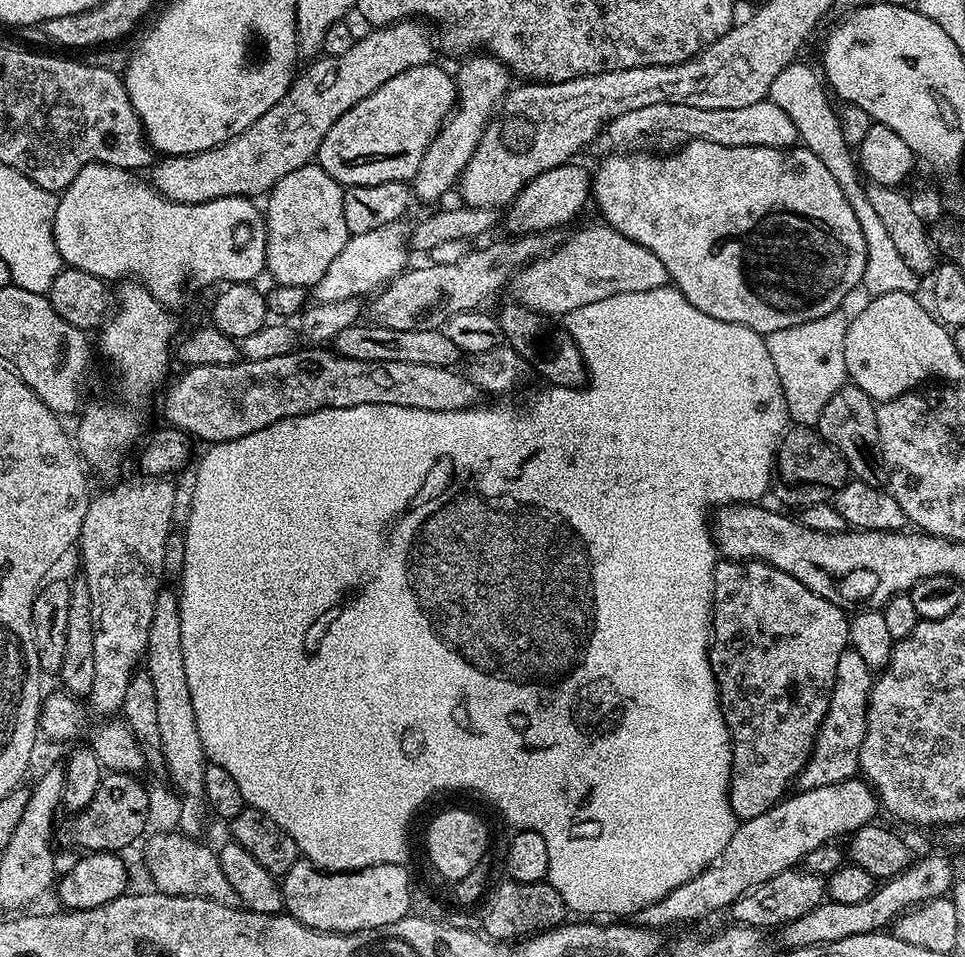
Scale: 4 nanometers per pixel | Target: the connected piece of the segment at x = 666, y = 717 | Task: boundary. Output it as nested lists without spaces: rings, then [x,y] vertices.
[[[665,286],[665,287],[663,287],[663,288],[659,288],[659,289],[658,289],[658,290],[642,290],[642,291],[641,291],[641,292],[631,292],[631,293],[630,293],[630,294],[614,294],[614,295],[613,295],[613,296],[611,296],[611,297],[610,297],[610,298],[602,298],[602,302],[590,302],[590,306],[582,306],[582,307],[581,307],[581,308],[579,308],[579,309],[578,309],[578,310],[574,310],[574,311],[573,311],[573,312],[569,312],[569,313],[568,313],[568,315],[567,315],[567,317],[566,317],[566,330],[567,330],[567,332],[568,332],[568,333],[570,333],[570,334],[571,334],[571,336],[572,336],[572,337],[573,337],[573,338],[574,338],[574,342],[575,342],[575,343],[576,343],[576,345],[578,345],[578,347],[580,347],[580,353],[581,353],[581,354],[582,354],[582,358],[583,358],[583,359],[584,359],[584,367],[585,367],[585,369],[586,369],[586,376],[587,376],[587,380],[586,380],[586,383],[585,383],[585,384],[584,384],[584,385],[583,385],[583,386],[577,386],[577,387],[574,387],[574,388],[563,388],[563,387],[561,387],[561,386],[548,386],[548,387],[545,387],[545,389],[546,389],[546,390],[545,390],[545,392],[540,392],[540,393],[538,393],[538,394],[537,394],[537,396],[536,396],[536,397],[534,397],[534,398],[533,398],[533,400],[532,400],[532,401],[530,401],[530,402],[529,402],[529,404],[528,404],[528,405],[526,405],[526,406],[525,406],[525,408],[480,408],[480,407],[481,407],[481,406],[473,406],[473,407],[471,407],[471,408],[463,408],[463,409],[462,409],[462,410],[422,410],[422,409],[421,409],[421,408],[411,408],[411,407],[410,407],[410,406],[398,406],[398,405],[397,405],[397,404],[363,404],[363,405],[362,405],[362,406],[350,406],[350,407],[349,407],[349,408],[323,408],[323,409],[322,409],[322,410],[318,410],[318,411],[317,411],[317,412],[311,412],[311,413],[310,413],[310,414],[302,414],[302,415],[301,415],[301,416],[296,416],[296,417],[294,417],[294,418],[286,418],[286,419],[285,419],[285,420],[283,420],[283,421],[282,421],[282,422],[274,422],[274,423],[273,423],[273,424],[271,424],[271,425],[270,425],[270,426],[266,426],[266,427],[265,427],[265,428],[263,428],[263,429],[262,429],[262,430],[254,430],[254,434],[246,434],[246,435],[245,435],[245,436],[243,436],[243,437],[242,437],[242,438],[234,438],[234,439],[233,439],[233,440],[227,440],[227,441],[226,441],[226,442],[222,442],[222,443],[221,443],[221,444],[212,444],[212,445],[211,445],[211,447],[209,447],[209,449],[210,449],[210,450],[209,450],[209,452],[208,452],[208,453],[206,453],[206,454],[205,454],[205,456],[204,456],[204,457],[202,457],[202,458],[201,458],[201,460],[200,460],[200,465],[198,465],[198,466],[197,466],[197,468],[196,468],[196,485],[194,485],[194,486],[193,486],[193,488],[192,488],[192,509],[190,509],[190,510],[189,510],[189,512],[188,512],[188,528],[187,528],[187,527],[186,527],[186,529],[185,529],[185,530],[184,530],[184,531],[183,531],[183,533],[184,533],[184,536],[185,536],[185,542],[186,542],[186,554],[185,554],[185,566],[184,566],[184,573],[183,573],[183,575],[182,575],[182,581],[184,581],[184,592],[183,592],[183,591],[182,591],[182,615],[183,615],[183,618],[184,618],[184,661],[185,661],[185,662],[186,662],[186,670],[187,670],[187,671],[188,671],[188,675],[189,675],[189,677],[192,677],[192,678],[194,678],[194,699],[195,699],[195,701],[196,701],[196,721],[197,721],[197,722],[198,722],[198,730],[199,730],[199,731],[200,731],[200,733],[201,733],[201,734],[202,734],[202,742],[203,742],[203,743],[204,743],[204,754],[205,754],[205,757],[207,757],[207,759],[208,759],[208,760],[209,760],[209,761],[211,761],[211,763],[214,763],[214,764],[217,764],[217,765],[218,765],[218,766],[222,766],[222,770],[226,770],[226,771],[227,771],[227,772],[229,772],[229,773],[230,773],[230,778],[234,778],[234,782],[238,782],[238,790],[242,790],[242,798],[243,798],[243,799],[244,799],[244,803],[245,803],[245,805],[247,805],[247,807],[249,807],[249,808],[257,808],[257,809],[258,809],[258,810],[262,810],[262,814],[266,814],[266,815],[267,815],[267,816],[269,816],[269,817],[270,817],[270,818],[274,818],[274,822],[278,822],[278,826],[282,826],[282,830],[286,830],[286,834],[290,834],[290,838],[294,838],[294,842],[295,842],[295,843],[296,843],[296,844],[297,844],[297,845],[298,845],[298,846],[299,846],[299,847],[300,847],[300,855],[301,855],[301,857],[303,857],[303,859],[305,859],[305,860],[309,860],[309,862],[311,862],[311,864],[314,864],[314,865],[316,865],[316,867],[317,867],[317,868],[319,868],[319,869],[321,869],[321,870],[323,870],[323,871],[326,871],[326,872],[357,872],[357,871],[358,871],[358,870],[362,870],[362,869],[363,869],[363,868],[369,868],[369,867],[370,867],[370,866],[382,866],[382,865],[383,865],[383,864],[402,864],[402,865],[407,865],[407,864],[408,864],[408,863],[409,863],[409,861],[408,861],[408,827],[410,827],[410,826],[411,826],[411,824],[412,824],[412,815],[414,815],[414,814],[415,814],[415,812],[416,812],[416,811],[418,811],[418,810],[419,810],[419,808],[420,808],[420,807],[422,807],[422,806],[423,806],[423,804],[424,804],[424,803],[426,803],[426,802],[427,802],[427,800],[428,800],[428,799],[430,799],[430,798],[431,798],[431,796],[432,796],[432,795],[434,795],[434,794],[435,794],[435,792],[444,792],[444,791],[446,791],[446,790],[447,790],[447,788],[473,788],[473,790],[474,790],[474,791],[476,791],[476,792],[481,792],[481,794],[482,794],[482,795],[484,795],[484,796],[485,796],[485,798],[486,798],[486,799],[488,799],[488,800],[493,800],[493,802],[494,802],[494,803],[496,803],[496,808],[497,808],[497,810],[498,810],[498,811],[500,811],[500,812],[501,812],[501,814],[502,814],[502,815],[504,815],[504,816],[505,816],[505,818],[506,818],[506,819],[508,819],[508,820],[509,820],[509,822],[510,822],[510,823],[512,823],[512,824],[517,824],[517,825],[516,825],[516,826],[515,826],[515,827],[516,827],[516,828],[517,828],[517,829],[520,829],[520,830],[527,830],[527,831],[530,831],[530,832],[537,832],[537,833],[538,833],[538,834],[542,834],[542,838],[543,838],[543,840],[544,840],[544,841],[546,841],[546,850],[547,850],[547,851],[548,851],[548,853],[549,853],[549,854],[550,854],[550,866],[549,866],[549,867],[548,867],[548,878],[547,878],[547,883],[549,883],[549,884],[552,884],[552,885],[553,885],[553,886],[554,886],[554,890],[558,890],[558,894],[562,894],[562,902],[566,902],[566,906],[567,906],[567,907],[568,907],[568,910],[569,910],[569,913],[572,913],[572,914],[576,914],[576,912],[585,912],[585,914],[586,914],[586,915],[588,915],[588,916],[585,916],[585,917],[588,917],[588,918],[628,918],[628,917],[631,917],[631,916],[632,916],[632,915],[633,915],[633,914],[635,914],[635,913],[637,913],[637,912],[641,912],[641,910],[642,910],[642,909],[644,909],[644,908],[645,908],[645,907],[646,907],[646,906],[650,906],[650,905],[651,905],[651,904],[653,904],[653,903],[654,903],[654,902],[658,902],[658,901],[659,901],[659,900],[661,900],[661,898],[662,898],[662,897],[664,897],[664,896],[665,896],[665,895],[666,895],[666,894],[670,894],[670,890],[674,890],[674,889],[675,889],[675,888],[677,888],[677,887],[678,887],[678,886],[682,886],[682,885],[683,885],[683,884],[685,884],[685,883],[686,883],[686,882],[690,882],[690,878],[694,878],[694,877],[695,877],[695,876],[696,876],[696,875],[697,875],[697,874],[698,874],[698,873],[700,873],[700,871],[701,871],[701,870],[703,870],[703,869],[704,869],[704,868],[705,868],[705,867],[706,867],[706,866],[710,866],[710,862],[714,862],[714,858],[718,858],[718,854],[722,854],[722,850],[726,850],[726,842],[730,842],[730,838],[731,838],[731,837],[732,837],[732,836],[733,836],[733,834],[735,834],[735,832],[736,832],[736,830],[737,830],[737,827],[738,827],[738,821],[737,821],[737,818],[736,818],[736,816],[735,816],[735,814],[734,814],[734,813],[733,813],[733,812],[732,812],[732,807],[731,807],[731,806],[730,806],[730,802],[729,802],[729,801],[728,801],[728,785],[729,785],[729,783],[730,783],[730,777],[731,777],[731,775],[732,775],[732,742],[731,742],[731,739],[730,739],[730,737],[729,737],[729,734],[728,734],[728,723],[726,723],[726,721],[724,721],[724,711],[723,711],[723,710],[722,710],[722,709],[720,709],[720,698],[719,698],[719,695],[718,695],[718,689],[717,689],[717,686],[716,686],[716,679],[715,679],[715,678],[714,678],[714,674],[713,674],[713,673],[712,673],[712,667],[711,667],[711,666],[710,666],[710,662],[709,662],[709,661],[708,661],[708,649],[709,649],[709,647],[710,647],[710,641],[711,641],[711,638],[712,638],[712,595],[713,595],[713,594],[714,594],[714,574],[715,574],[715,573],[716,573],[716,565],[717,565],[717,563],[718,563],[718,545],[717,545],[717,543],[716,543],[716,541],[715,541],[715,539],[714,539],[714,532],[713,532],[713,529],[712,529],[712,528],[711,528],[711,527],[710,527],[710,524],[709,524],[709,528],[708,528],[708,507],[710,507],[710,506],[711,506],[711,504],[716,504],[716,503],[717,503],[717,504],[716,504],[716,505],[719,505],[719,504],[720,504],[720,503],[721,503],[721,501],[720,501],[720,502],[719,502],[719,500],[720,500],[720,496],[719,496],[719,492],[720,492],[720,488],[719,488],[719,486],[718,486],[718,485],[716,485],[716,476],[715,476],[715,474],[714,474],[714,473],[712,473],[712,472],[711,472],[711,470],[710,470],[710,469],[708,469],[708,468],[700,468],[700,460],[699,460],[699,458],[698,458],[698,457],[696,457],[696,456],[692,456],[692,452],[691,452],[691,448],[724,448],[724,480],[725,480],[725,482],[726,482],[726,483],[728,483],[728,484],[732,484],[732,498],[730,498],[730,500],[731,500],[731,503],[732,503],[732,504],[750,504],[750,503],[753,503],[753,502],[760,502],[760,501],[763,501],[763,500],[760,500],[760,499],[762,499],[762,498],[763,498],[763,496],[764,496],[764,495],[766,495],[766,494],[767,494],[767,492],[768,492],[768,483],[770,483],[770,482],[771,482],[771,483],[773,483],[773,480],[774,480],[774,457],[775,457],[775,454],[776,454],[776,449],[777,449],[777,448],[779,448],[779,447],[780,447],[780,439],[782,439],[782,438],[783,438],[783,437],[784,437],[784,434],[785,434],[785,431],[786,431],[786,429],[787,429],[787,428],[788,428],[788,427],[789,427],[789,424],[790,424],[790,417],[789,417],[789,415],[788,415],[788,407],[787,407],[787,406],[786,406],[786,398],[785,398],[785,397],[784,397],[784,395],[783,395],[783,394],[782,394],[782,386],[781,386],[781,385],[780,385],[780,383],[779,383],[779,382],[778,382],[778,370],[774,370],[774,361],[773,361],[773,360],[772,360],[772,359],[770,359],[770,350],[766,350],[766,342],[765,342],[765,341],[764,341],[764,336],[763,336],[763,335],[761,335],[761,333],[759,333],[759,332],[755,332],[755,331],[754,331],[754,330],[750,330],[750,329],[749,329],[749,328],[747,328],[747,327],[746,327],[746,326],[742,326],[742,325],[741,325],[741,324],[735,324],[735,323],[734,323],[734,322],[722,322],[722,321],[721,321],[721,320],[719,320],[719,319],[718,319],[718,318],[710,318],[710,314],[702,314],[702,310],[698,310],[698,309],[697,309],[697,308],[695,308],[695,307],[694,307],[694,306],[690,306],[690,302],[686,302],[686,298],[685,298],[685,297],[684,297],[684,296],[683,296],[683,294],[682,294],[682,293],[681,293],[681,292],[679,292],[679,290],[678,290],[678,289],[676,289],[676,287],[675,287],[675,286]]]

